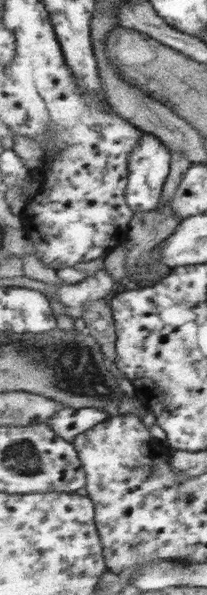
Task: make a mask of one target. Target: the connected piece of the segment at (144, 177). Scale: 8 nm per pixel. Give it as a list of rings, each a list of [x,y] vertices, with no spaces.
[[[145,132],[143,139],[130,158],[131,173],[127,198],[135,212],[148,212],[161,208],[165,194],[165,184],[169,181],[173,169],[173,152],[156,134]]]

